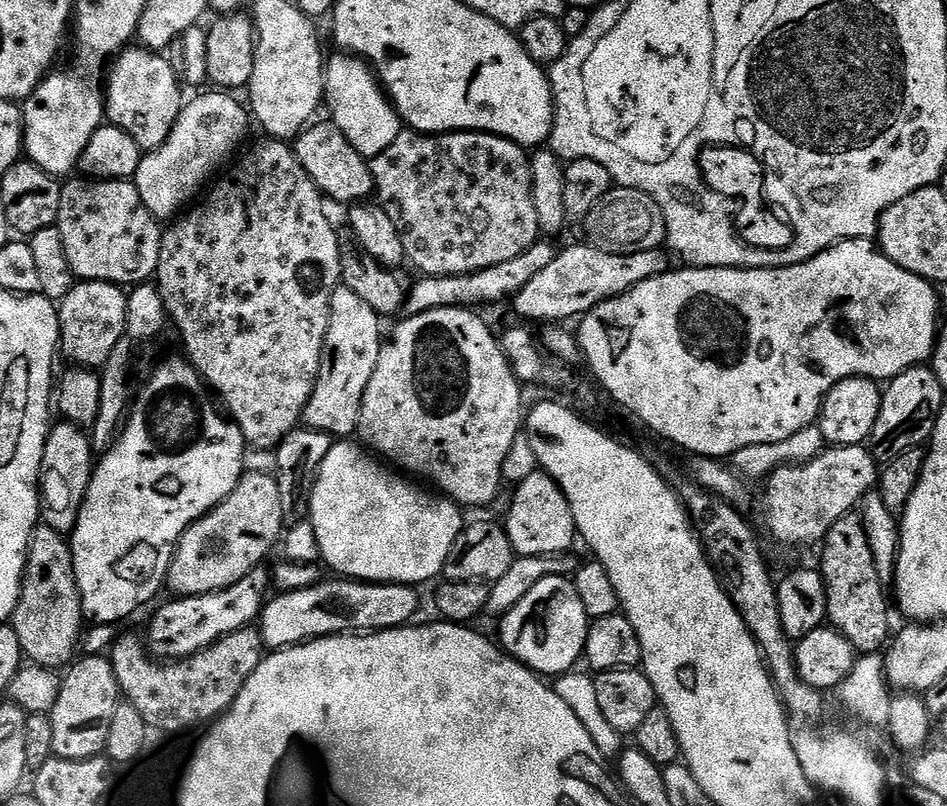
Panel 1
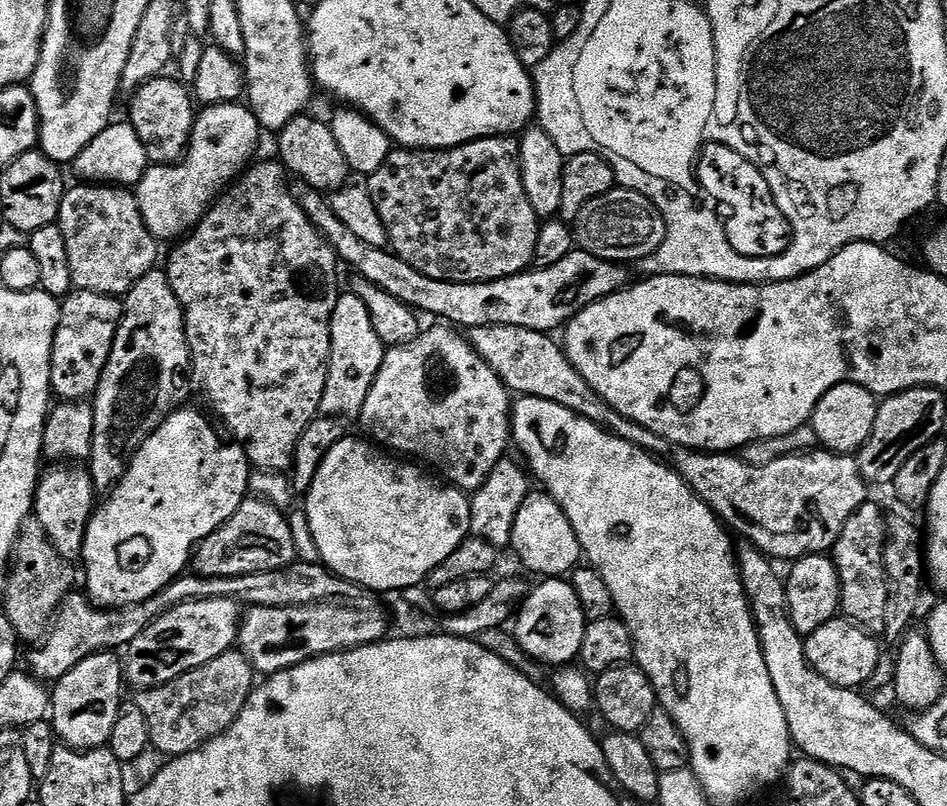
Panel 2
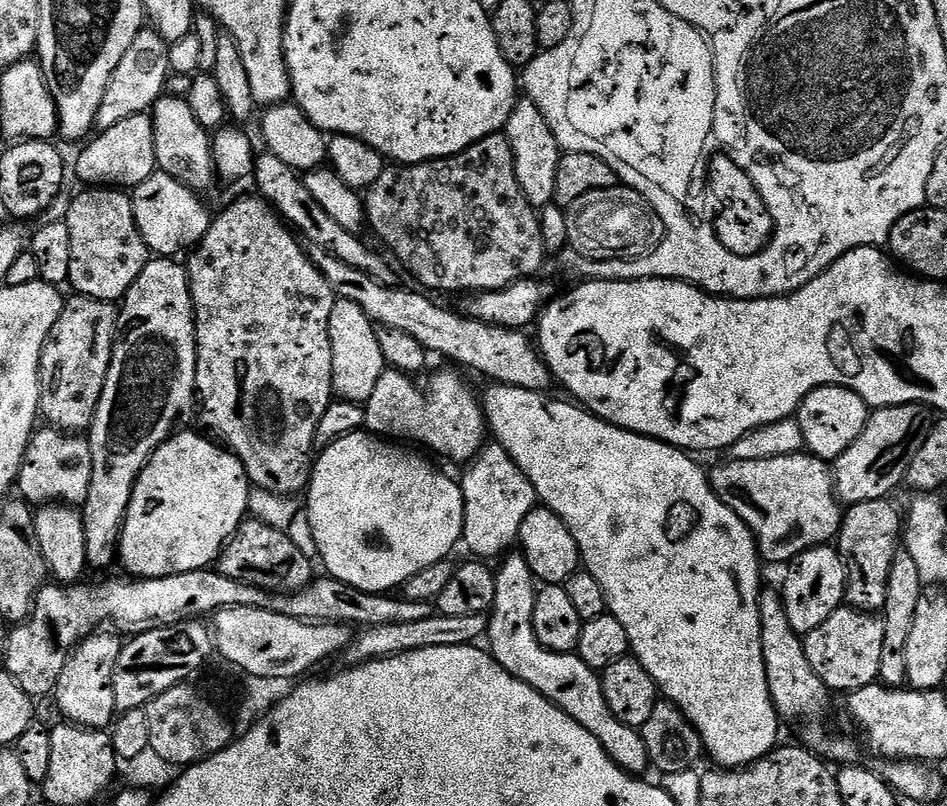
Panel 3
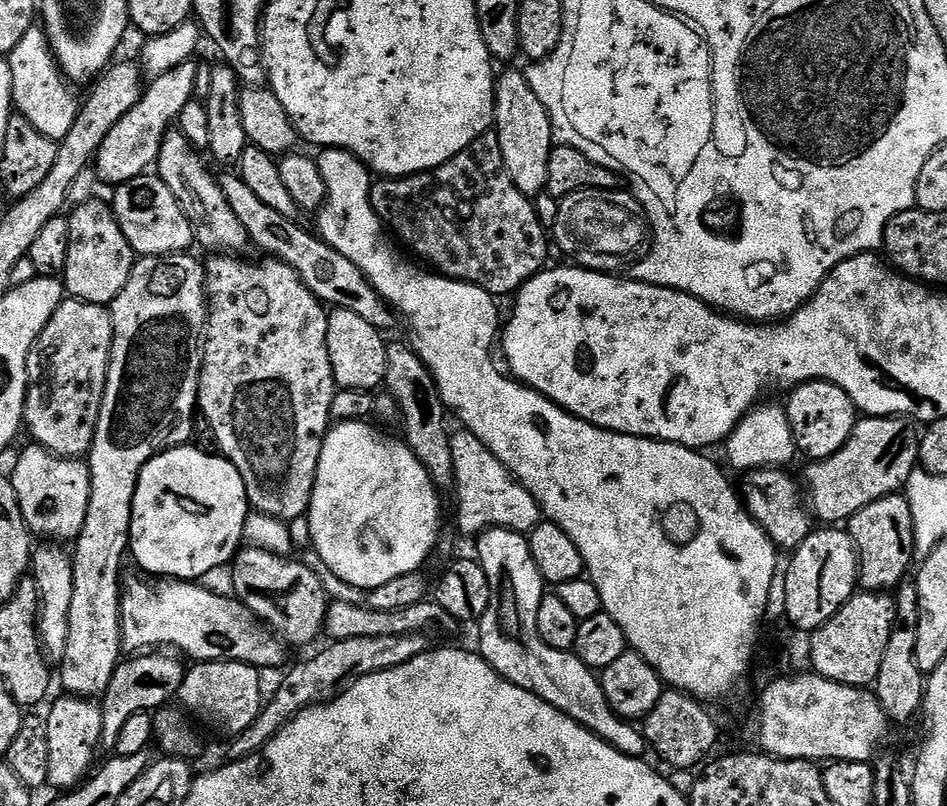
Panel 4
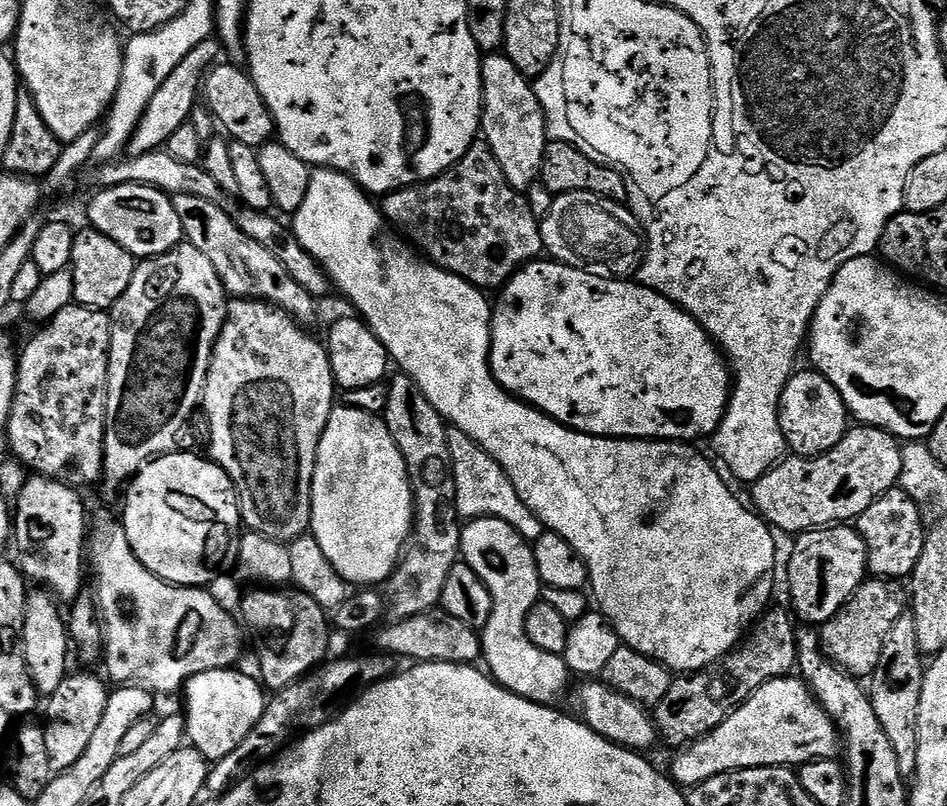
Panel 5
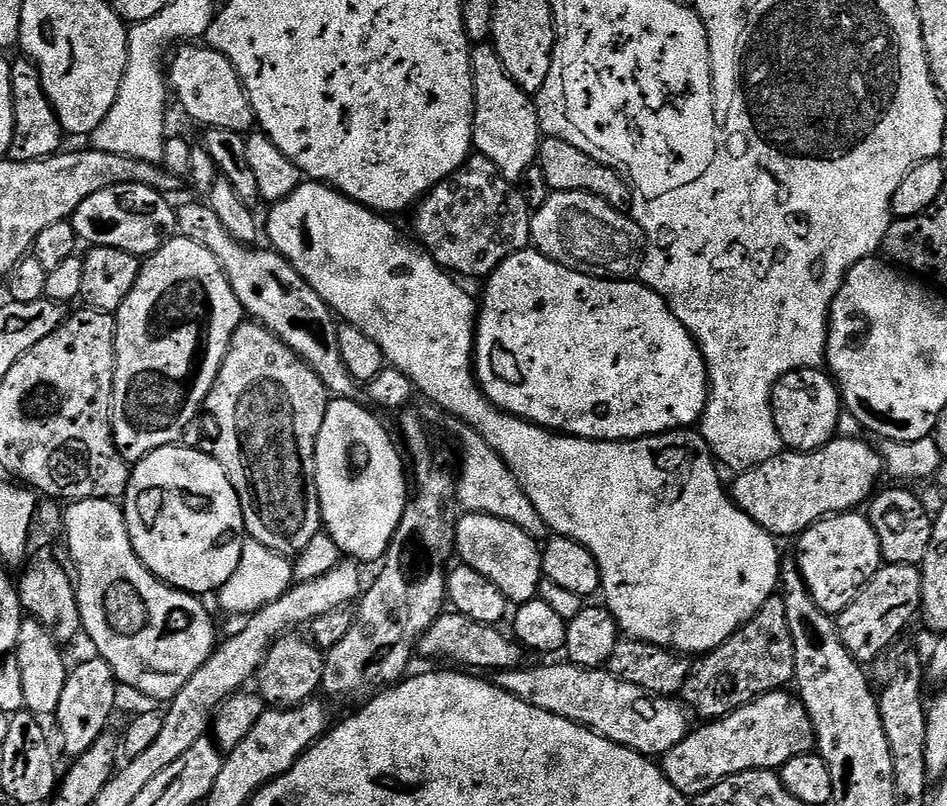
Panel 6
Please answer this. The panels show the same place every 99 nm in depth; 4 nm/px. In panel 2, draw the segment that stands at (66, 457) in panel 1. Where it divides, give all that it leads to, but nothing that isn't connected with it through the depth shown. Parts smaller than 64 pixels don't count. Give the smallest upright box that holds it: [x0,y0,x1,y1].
[34,466,98,562]

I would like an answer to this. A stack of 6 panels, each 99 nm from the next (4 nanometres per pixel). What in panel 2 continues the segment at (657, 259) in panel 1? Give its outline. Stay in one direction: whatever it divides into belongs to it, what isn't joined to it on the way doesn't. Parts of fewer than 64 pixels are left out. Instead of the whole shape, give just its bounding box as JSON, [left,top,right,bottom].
[295,183,630,333]

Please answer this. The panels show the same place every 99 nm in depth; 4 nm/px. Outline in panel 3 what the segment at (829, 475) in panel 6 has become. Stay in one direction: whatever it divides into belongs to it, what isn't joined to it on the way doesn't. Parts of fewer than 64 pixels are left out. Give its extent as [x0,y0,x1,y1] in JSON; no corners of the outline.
[834,404,926,506]

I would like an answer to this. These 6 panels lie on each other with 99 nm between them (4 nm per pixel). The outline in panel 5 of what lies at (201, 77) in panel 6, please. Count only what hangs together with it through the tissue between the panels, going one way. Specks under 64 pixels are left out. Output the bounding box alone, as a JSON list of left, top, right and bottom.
[202,63,276,149]

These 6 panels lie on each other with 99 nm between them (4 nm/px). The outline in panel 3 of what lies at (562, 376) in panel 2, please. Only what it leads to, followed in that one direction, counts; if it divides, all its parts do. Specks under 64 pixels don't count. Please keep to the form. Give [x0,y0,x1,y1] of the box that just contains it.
[311,250,842,565]

